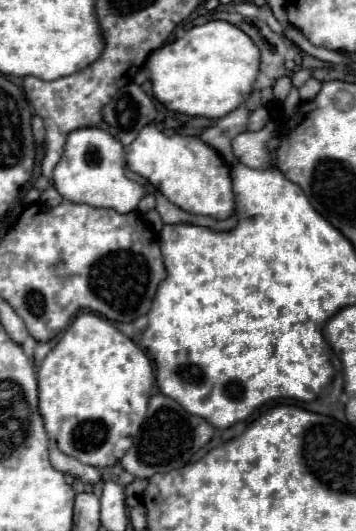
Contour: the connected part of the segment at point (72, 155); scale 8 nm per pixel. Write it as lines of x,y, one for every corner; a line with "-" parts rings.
79,128
67,136
63,158
53,170
53,186
71,202
89,204
95,208
113,208
121,214
137,208
143,198
143,186
129,180
123,172
123,146
117,138
101,128

